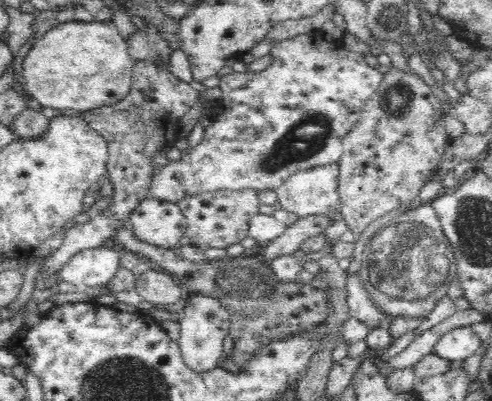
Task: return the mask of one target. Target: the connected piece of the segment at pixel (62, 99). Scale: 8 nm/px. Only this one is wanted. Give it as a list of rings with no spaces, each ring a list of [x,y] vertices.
[[[73,21],[61,23],[33,41],[22,63],[22,76],[27,91],[42,107],[86,112],[126,99],[132,89],[134,65],[127,42],[112,21]]]

